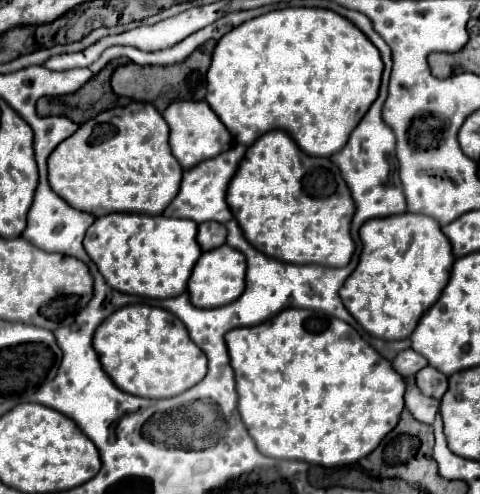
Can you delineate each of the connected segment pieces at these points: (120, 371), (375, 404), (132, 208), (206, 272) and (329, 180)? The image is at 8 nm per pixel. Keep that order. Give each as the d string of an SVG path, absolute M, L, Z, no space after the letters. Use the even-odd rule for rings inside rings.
M132 304L116 310L94 332L92 346L112 382L134 396L178 396L206 376L206 354L190 340L184 324L162 308Z
M286 308L262 324L230 330L226 334L226 346L228 346L228 354L230 354L230 364L236 374L238 412L250 432L250 436L254 438L258 450L266 456L284 458L284 460L304 460L308 464L318 464L318 466L354 464L360 458L368 456L382 442L384 434L388 434L396 426L400 412L404 410L404 390L406 390L404 378L400 374L396 374L396 370L392 370L392 364L386 358L382 358L368 342L364 342L360 338L360 334L350 324L346 324L334 316L326 316L322 312L314 312L314 310L306 310L306 308Z
M130 102L124 108L112 108L96 118L84 122L68 142L62 142L48 158L48 182L50 188L62 196L72 208L84 210L94 218L106 216L110 212L138 212L156 216L162 214L164 208L178 194L178 186L182 180L182 168L170 152L168 146L168 126L162 114L152 104Z
M220 246L216 250L204 252L188 280L188 296L196 308L220 308L224 304L234 302L244 292L244 274L246 274L246 258L238 250L230 246Z
M282 130L264 134L246 150L234 178L230 180L226 202L244 230L244 238L248 238L256 250L268 254L270 258L292 264L346 266L354 254L354 242L350 238L354 202L338 168L328 158L314 158L304 154Z

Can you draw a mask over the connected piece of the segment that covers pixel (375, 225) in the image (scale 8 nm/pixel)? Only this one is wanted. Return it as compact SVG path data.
M404 212L364 222L360 240L360 262L340 288L344 306L356 322L376 338L410 338L420 316L440 298L440 292L450 278L454 254L448 238L434 218Z

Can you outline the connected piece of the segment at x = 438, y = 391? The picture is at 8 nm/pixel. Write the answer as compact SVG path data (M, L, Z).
M424 366L416 374L416 384L422 390L422 394L432 396L432 398L438 398L438 400L448 390L448 378L442 372L438 372L436 368L432 368L432 366Z

